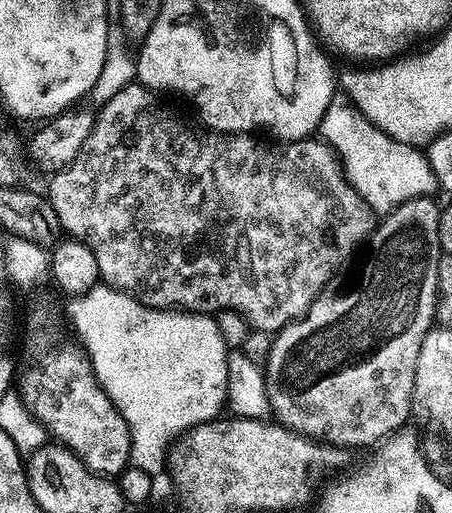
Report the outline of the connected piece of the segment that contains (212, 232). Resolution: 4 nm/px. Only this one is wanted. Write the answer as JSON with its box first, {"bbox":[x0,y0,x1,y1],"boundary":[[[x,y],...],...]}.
{"bbox":[45,82,373,333],"boundary":[[[133,82],[121,89],[117,97],[109,97],[109,101],[102,104],[95,119],[93,133],[89,133],[89,141],[85,141],[81,153],[77,153],[69,166],[50,176],[51,188],[45,191],[45,195],[56,211],[59,227],[67,230],[64,232],[70,238],[81,241],[93,253],[93,257],[97,257],[99,277],[106,286],[127,292],[146,307],[165,312],[174,309],[179,313],[236,311],[254,330],[277,333],[309,310],[312,301],[320,298],[322,291],[319,290],[330,281],[331,274],[358,249],[362,239],[364,242],[370,236],[373,230],[372,212],[351,188],[334,152],[318,138],[298,139],[297,142],[282,147],[270,142],[258,143],[255,140],[258,138],[247,133],[212,133],[198,126],[190,127],[185,120],[178,119],[169,108],[162,107],[155,99],[158,99],[156,92],[148,91],[138,82]]]}

